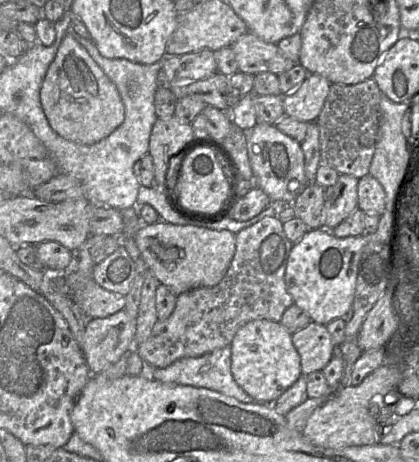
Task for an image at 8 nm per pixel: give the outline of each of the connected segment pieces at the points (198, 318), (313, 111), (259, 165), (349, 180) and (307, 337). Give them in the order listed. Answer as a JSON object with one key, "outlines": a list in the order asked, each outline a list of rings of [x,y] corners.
{"outlines":[[[[265,217],[236,234],[236,250],[224,278],[213,287],[197,288],[176,297],[176,306],[165,321],[157,321],[150,336],[136,345],[141,359],[150,366],[165,368],[187,357],[199,357],[229,346],[240,327],[253,320],[279,322],[285,310],[294,304],[286,290],[284,275],[293,244],[287,239],[283,223],[275,217]]],[[[308,74],[293,91],[283,96],[286,116],[315,123],[329,94],[331,83],[319,74]]],[[[257,123],[247,133],[247,149],[257,187],[262,189],[271,201],[293,203],[308,185],[301,144],[282,133],[275,125]]],[[[340,174],[336,183],[324,188],[322,231],[332,231],[355,209],[357,209],[357,185],[354,176]]],[[[315,322],[293,333],[292,343],[300,356],[302,376],[322,371],[337,353],[326,326]]]]}

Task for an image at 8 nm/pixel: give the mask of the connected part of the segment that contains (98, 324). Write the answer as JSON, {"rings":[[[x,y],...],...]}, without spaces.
{"rings":[[[125,309],[105,318],[89,319],[81,350],[92,374],[116,363],[135,346],[136,319]]]}

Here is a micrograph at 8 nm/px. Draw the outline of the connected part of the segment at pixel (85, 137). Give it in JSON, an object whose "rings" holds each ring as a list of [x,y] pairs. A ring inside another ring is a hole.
{"rings":[[[70,31],[64,36],[44,77],[40,101],[50,126],[62,137],[80,144],[95,144],[116,130],[125,118],[125,107],[116,85],[107,77]]]}

